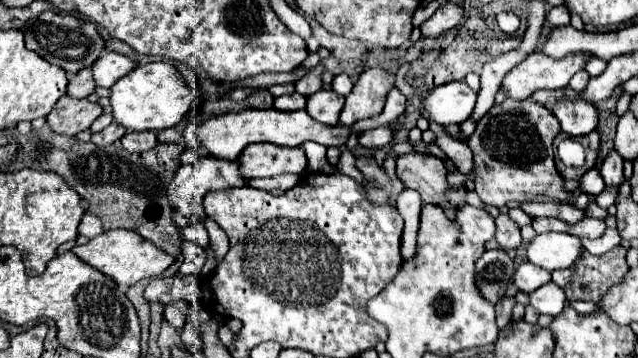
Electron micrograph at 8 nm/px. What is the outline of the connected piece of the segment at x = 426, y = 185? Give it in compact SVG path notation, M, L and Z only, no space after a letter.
M405 153L397 159L397 175L409 187L415 189L423 203L439 205L449 219L455 219L457 207L445 199L445 191L449 191L447 169L439 157L421 155L421 153Z

